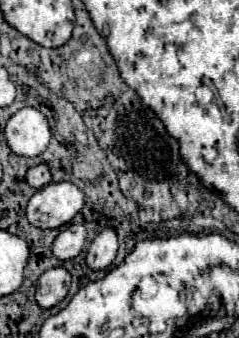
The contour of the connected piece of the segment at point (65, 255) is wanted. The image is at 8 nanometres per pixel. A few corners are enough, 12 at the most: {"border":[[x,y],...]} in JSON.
{"border":[[67,224],[53,242],[59,260],[77,258],[85,246],[83,224]]}

